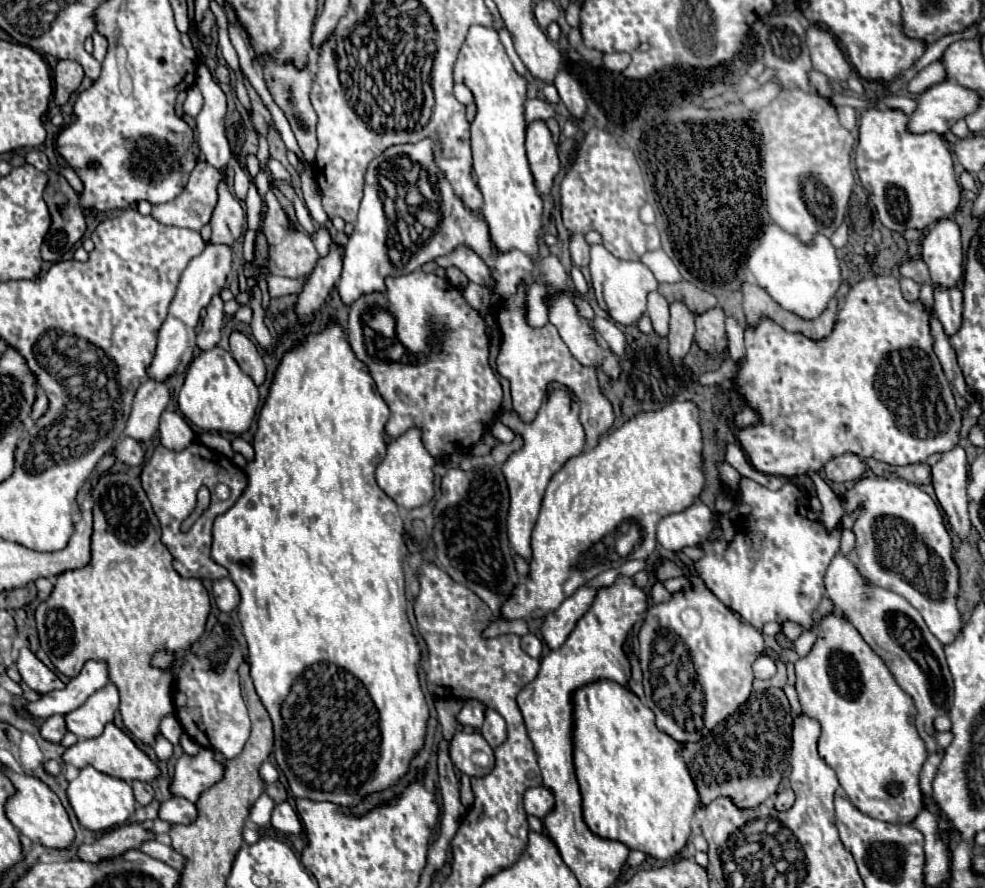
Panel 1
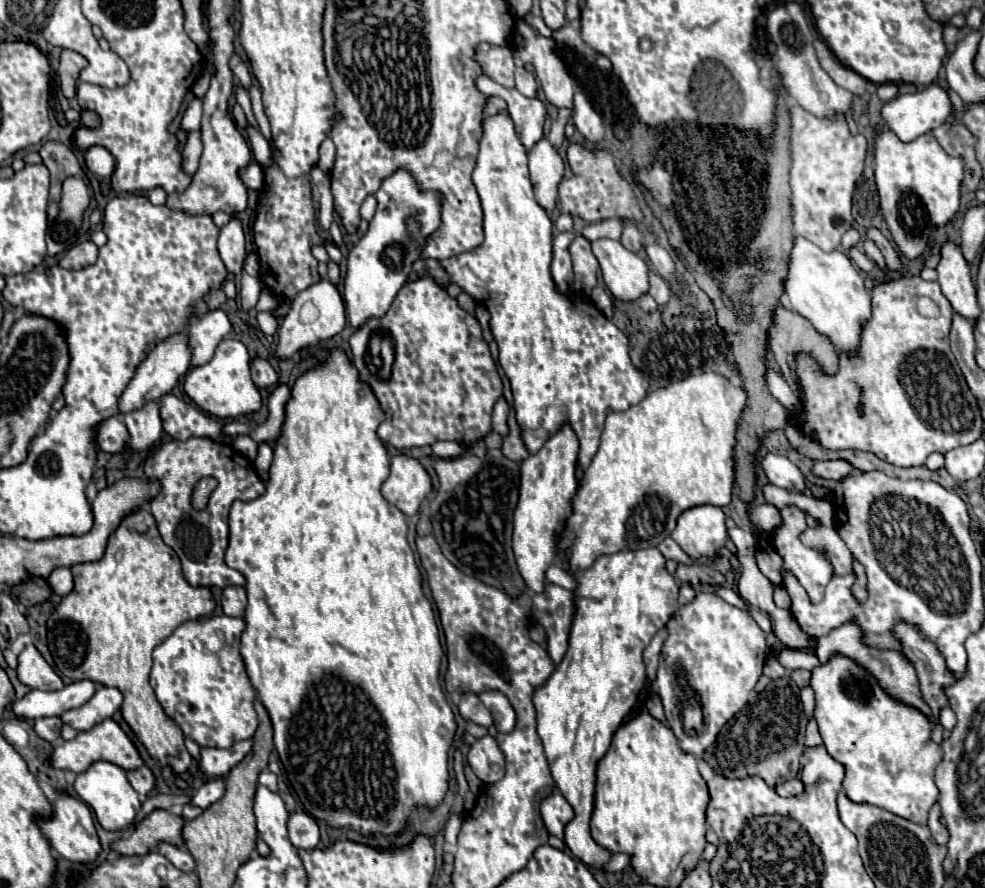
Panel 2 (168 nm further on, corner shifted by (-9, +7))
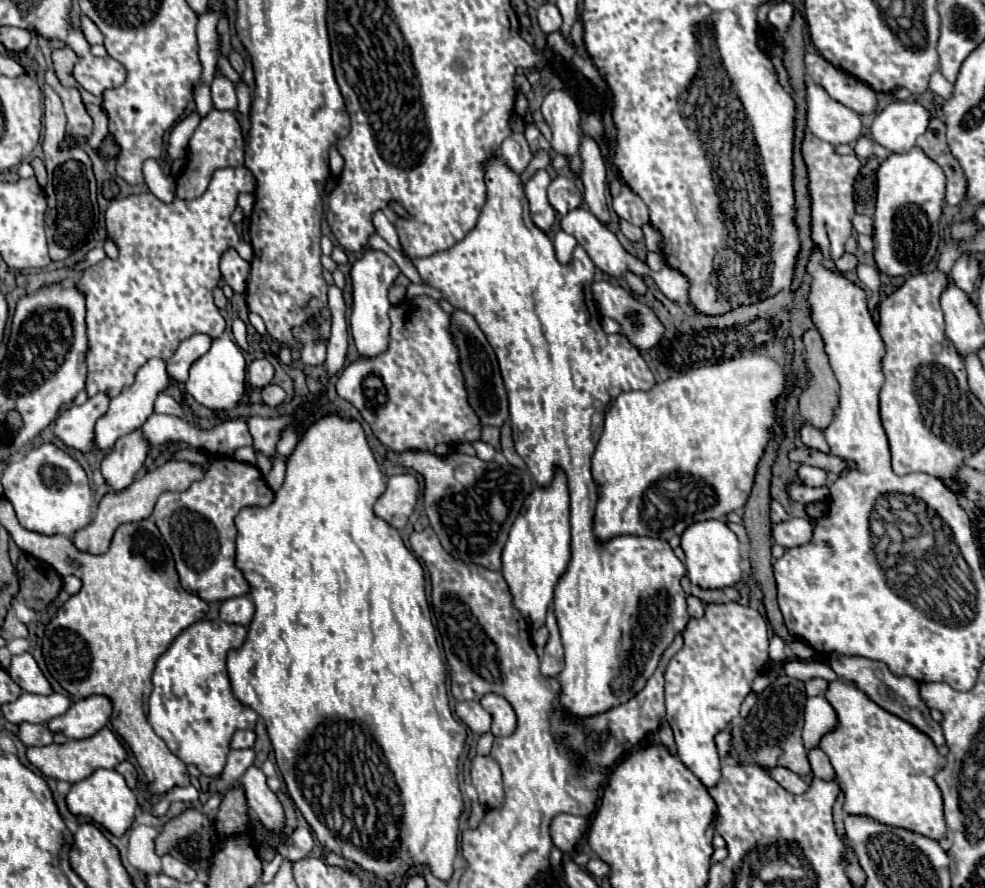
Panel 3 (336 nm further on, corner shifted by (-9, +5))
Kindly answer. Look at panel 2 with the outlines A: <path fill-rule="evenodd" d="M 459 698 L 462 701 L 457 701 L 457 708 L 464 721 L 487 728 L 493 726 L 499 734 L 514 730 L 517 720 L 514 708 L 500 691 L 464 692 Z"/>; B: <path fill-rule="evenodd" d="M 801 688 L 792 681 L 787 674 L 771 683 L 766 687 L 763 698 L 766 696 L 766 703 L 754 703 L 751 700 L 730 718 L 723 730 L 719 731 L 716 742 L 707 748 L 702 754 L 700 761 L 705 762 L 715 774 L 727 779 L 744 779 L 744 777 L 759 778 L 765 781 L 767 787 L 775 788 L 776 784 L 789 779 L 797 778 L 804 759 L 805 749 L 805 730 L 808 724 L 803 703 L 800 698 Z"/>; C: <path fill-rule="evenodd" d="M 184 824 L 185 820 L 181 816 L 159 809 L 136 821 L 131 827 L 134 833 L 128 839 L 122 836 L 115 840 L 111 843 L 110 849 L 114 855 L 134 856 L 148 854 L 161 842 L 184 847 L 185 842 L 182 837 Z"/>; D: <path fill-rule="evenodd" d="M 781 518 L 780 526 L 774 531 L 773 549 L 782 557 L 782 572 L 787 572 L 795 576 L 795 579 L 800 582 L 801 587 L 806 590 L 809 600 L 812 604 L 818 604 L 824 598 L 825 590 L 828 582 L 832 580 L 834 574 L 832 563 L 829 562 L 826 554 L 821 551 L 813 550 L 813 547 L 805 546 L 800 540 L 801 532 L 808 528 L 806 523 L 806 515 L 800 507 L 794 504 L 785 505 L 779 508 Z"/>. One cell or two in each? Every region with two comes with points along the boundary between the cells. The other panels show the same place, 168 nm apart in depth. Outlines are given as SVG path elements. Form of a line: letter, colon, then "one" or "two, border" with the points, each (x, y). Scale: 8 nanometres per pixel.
A: two, border (477, 693), (479, 700), (489, 711), (493, 725)
B: one
C: one
D: one

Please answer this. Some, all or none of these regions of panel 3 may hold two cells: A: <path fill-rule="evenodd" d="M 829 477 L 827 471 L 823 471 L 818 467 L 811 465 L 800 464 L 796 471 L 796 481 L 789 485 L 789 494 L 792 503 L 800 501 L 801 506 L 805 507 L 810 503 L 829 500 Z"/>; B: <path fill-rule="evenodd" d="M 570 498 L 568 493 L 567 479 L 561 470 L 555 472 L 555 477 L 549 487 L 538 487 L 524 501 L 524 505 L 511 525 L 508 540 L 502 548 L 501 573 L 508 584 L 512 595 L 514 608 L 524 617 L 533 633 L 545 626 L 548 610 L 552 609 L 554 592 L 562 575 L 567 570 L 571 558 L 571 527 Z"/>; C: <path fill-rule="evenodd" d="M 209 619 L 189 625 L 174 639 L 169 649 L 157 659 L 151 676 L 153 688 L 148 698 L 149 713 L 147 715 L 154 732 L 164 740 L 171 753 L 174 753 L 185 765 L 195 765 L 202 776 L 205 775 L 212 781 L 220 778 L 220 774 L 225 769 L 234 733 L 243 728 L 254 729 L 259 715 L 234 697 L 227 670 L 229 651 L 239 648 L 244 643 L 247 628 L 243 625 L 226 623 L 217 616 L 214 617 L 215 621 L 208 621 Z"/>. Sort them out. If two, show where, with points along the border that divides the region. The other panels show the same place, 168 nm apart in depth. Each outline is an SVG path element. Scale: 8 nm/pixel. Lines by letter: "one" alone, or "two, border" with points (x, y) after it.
A: two, border (796, 480), (808, 486), (827, 485)
B: one
C: one

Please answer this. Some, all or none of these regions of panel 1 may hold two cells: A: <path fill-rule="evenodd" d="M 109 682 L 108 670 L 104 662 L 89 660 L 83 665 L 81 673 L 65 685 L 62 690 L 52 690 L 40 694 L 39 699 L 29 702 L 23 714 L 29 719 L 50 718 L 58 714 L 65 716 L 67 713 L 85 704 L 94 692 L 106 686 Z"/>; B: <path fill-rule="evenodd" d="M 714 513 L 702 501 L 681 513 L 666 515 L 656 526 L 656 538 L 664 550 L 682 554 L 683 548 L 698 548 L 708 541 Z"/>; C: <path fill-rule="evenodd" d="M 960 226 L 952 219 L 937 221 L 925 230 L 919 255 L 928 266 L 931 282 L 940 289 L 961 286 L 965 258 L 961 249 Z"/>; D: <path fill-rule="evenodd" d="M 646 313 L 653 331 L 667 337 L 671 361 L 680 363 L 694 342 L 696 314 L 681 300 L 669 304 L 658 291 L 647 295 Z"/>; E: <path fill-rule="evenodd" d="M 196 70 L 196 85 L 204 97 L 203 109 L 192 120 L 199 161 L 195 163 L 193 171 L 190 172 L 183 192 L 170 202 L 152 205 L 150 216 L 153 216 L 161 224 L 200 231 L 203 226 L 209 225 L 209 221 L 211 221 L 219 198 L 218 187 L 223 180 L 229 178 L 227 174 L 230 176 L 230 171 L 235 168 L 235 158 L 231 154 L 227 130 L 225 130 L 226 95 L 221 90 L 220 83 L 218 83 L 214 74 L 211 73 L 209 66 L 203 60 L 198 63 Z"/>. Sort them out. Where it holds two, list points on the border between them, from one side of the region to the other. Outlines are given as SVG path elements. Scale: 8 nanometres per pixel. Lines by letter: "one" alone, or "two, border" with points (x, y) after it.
A: one
B: one
C: one
D: two, border (669, 304), (668, 320), (666, 336)
E: two, border (199, 160), (206, 160), (215, 166), (225, 167), (229, 171)

